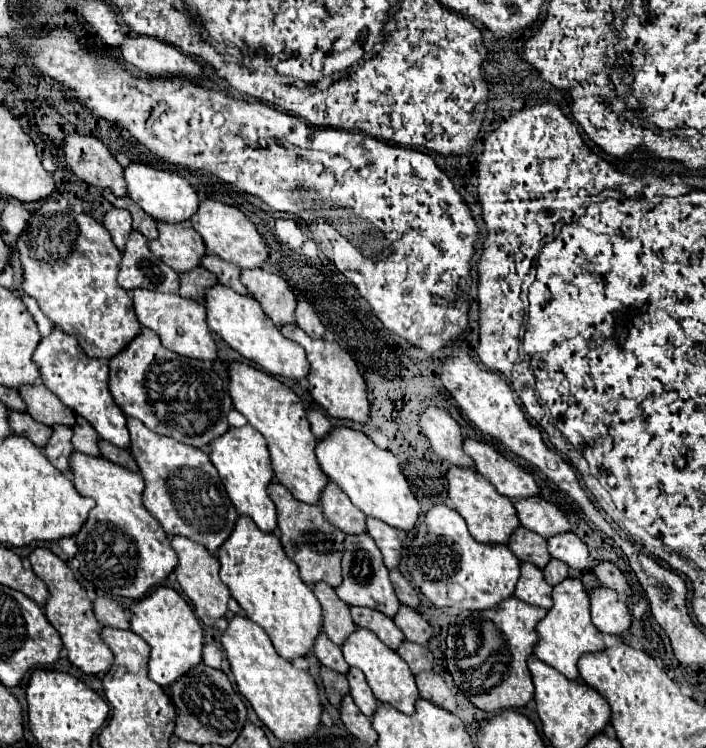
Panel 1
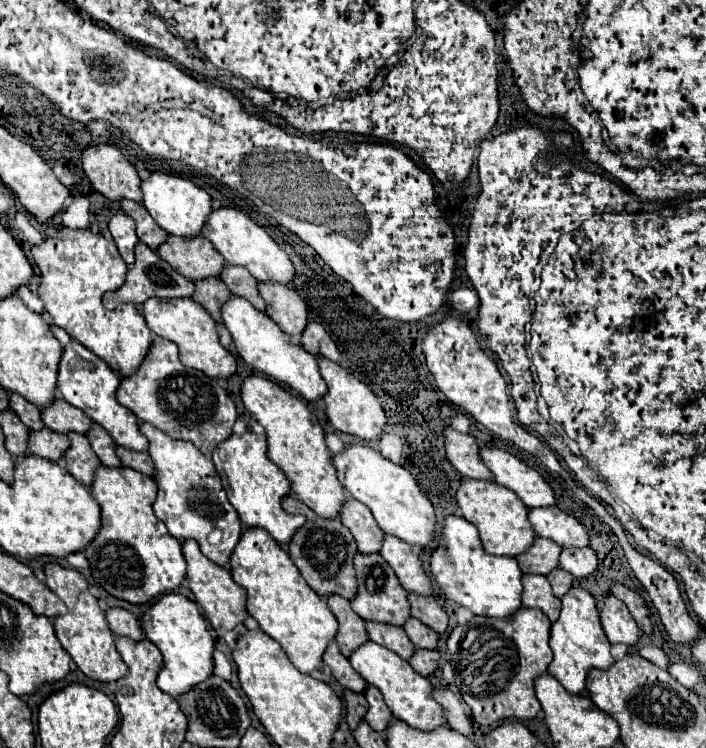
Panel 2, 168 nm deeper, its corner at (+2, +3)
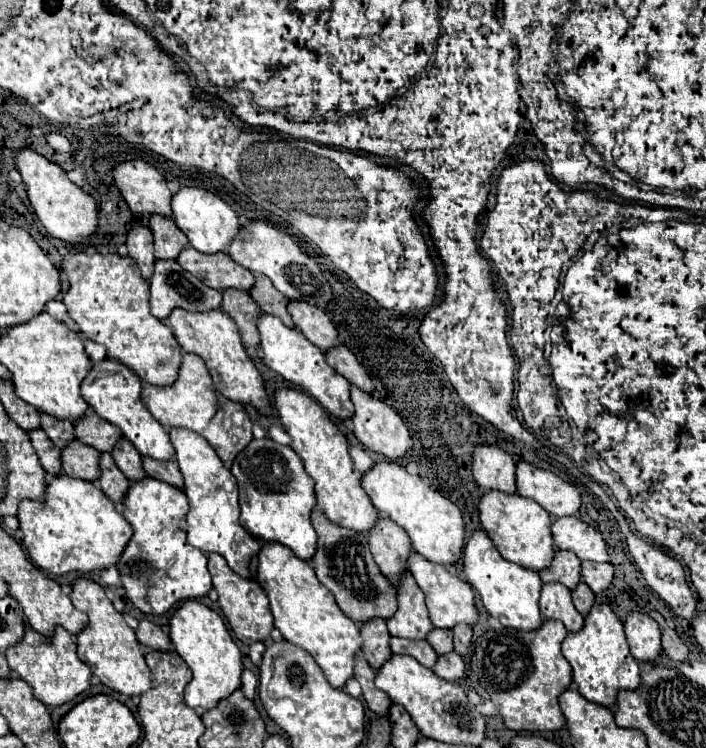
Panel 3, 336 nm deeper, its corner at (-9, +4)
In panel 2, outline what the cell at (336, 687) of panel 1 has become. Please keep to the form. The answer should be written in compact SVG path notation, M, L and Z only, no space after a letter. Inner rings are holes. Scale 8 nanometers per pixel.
M344 690L344 702L346 702L346 720L348 720L350 730L354 732L358 728L360 720L368 712L368 702L364 700L364 696L350 692L350 690Z

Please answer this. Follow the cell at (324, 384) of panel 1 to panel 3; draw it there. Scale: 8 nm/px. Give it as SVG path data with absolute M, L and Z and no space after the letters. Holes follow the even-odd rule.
M351 385L351 401L353 401L353 405L355 405L355 413L353 413L353 417L351 417L355 437L357 437L367 449L373 449L373 451L381 453L381 455L387 457L389 461L397 461L397 459L401 459L401 457L407 457L409 449L413 447L413 441L411 441L409 429L407 429L407 425L403 423L403 419L399 417L399 413L397 413L393 407L389 407L383 399L375 397L373 393L361 391L357 385Z

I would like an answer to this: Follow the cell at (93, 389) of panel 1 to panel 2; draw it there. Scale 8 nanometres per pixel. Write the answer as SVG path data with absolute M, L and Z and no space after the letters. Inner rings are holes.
M72 340L64 346L64 354L60 360L60 372L58 372L58 392L60 396L70 402L72 406L80 408L88 418L92 418L96 424L108 430L108 434L114 438L118 446L124 446L128 450L146 452L148 440L138 430L138 418L124 406L116 402L116 390L120 386L122 376L116 374L104 360L94 356L86 346L82 346L78 340Z

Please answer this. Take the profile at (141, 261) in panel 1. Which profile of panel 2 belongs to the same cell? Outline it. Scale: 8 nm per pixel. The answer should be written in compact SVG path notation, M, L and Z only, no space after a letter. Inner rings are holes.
M138 244L136 246L136 262L134 266L128 270L128 278L126 284L116 292L116 302L118 304L144 304L144 300L148 298L190 298L194 292L194 282L180 276L174 268L170 268L156 252L152 252L150 248L146 248L146 244Z

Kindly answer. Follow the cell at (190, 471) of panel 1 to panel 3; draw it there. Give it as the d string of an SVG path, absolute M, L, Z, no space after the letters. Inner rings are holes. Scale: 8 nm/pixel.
M171 429L171 443L175 447L175 461L183 473L183 493L189 499L189 511L185 515L187 525L187 541L205 551L219 553L227 559L229 567L245 577L255 579L257 571L257 553L261 549L259 541L249 535L239 523L239 503L237 503L237 483L231 471L223 465L215 449L201 437L187 429Z

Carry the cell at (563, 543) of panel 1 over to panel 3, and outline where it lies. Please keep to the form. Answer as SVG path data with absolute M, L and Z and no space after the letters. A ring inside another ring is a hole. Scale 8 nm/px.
M581 561L581 579L593 589L593 593L601 593L609 587L613 579L613 565L597 561Z

